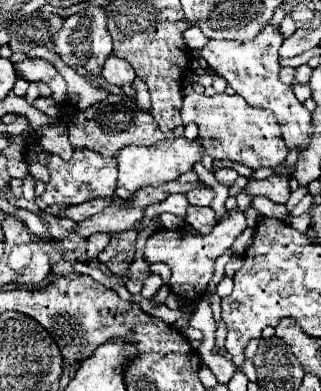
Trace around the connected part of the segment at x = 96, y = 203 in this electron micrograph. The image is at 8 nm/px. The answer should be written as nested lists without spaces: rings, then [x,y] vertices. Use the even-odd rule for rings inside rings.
[[[90,200],[90,202],[82,202],[82,204],[74,206],[74,208],[62,208],[58,212],[58,216],[60,218],[70,218],[74,222],[82,222],[82,220],[86,220],[86,218],[102,212],[110,204],[114,204],[114,200]]]

